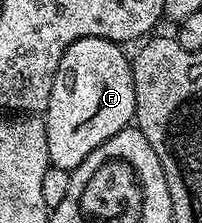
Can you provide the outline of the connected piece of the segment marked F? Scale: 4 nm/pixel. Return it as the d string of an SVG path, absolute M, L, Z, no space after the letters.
M80 38L62 56L56 69L54 84L50 88L48 109L43 111L46 128L46 148L51 165L69 172L78 168L98 144L110 140L120 130L127 130L133 125L136 116L134 100L134 80L129 55L124 55L119 45L105 38Z

